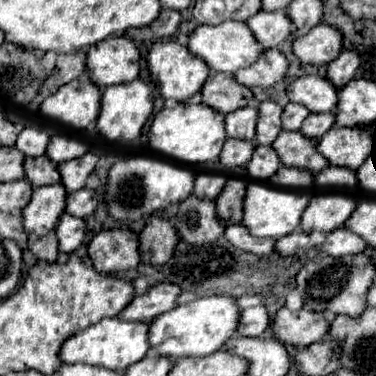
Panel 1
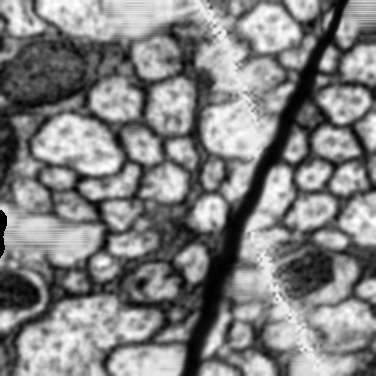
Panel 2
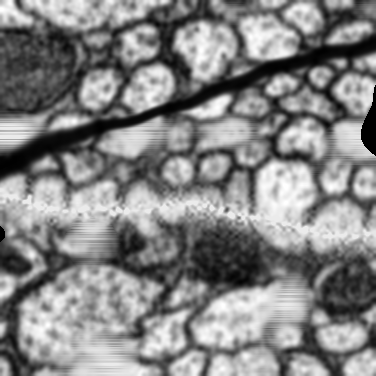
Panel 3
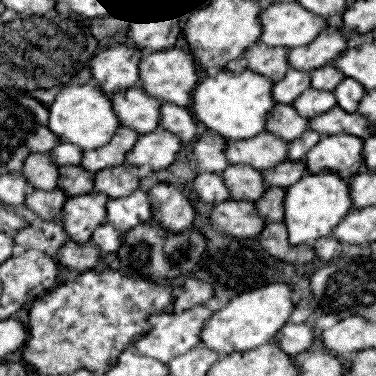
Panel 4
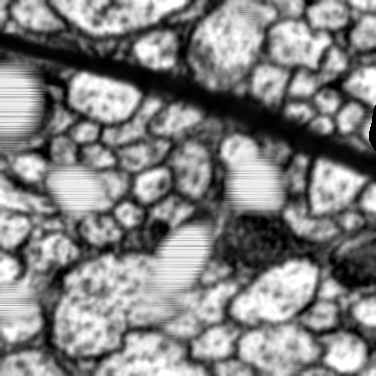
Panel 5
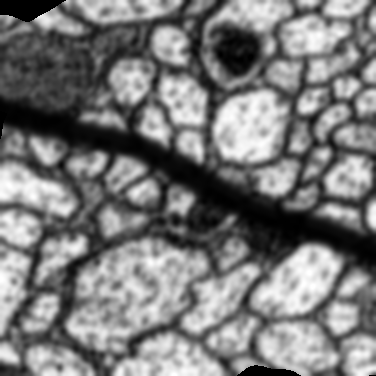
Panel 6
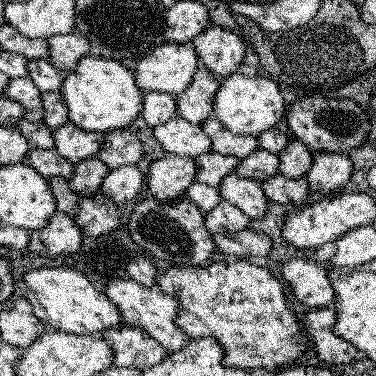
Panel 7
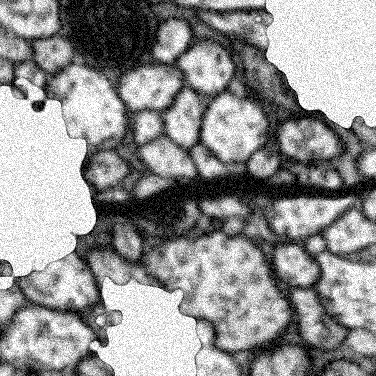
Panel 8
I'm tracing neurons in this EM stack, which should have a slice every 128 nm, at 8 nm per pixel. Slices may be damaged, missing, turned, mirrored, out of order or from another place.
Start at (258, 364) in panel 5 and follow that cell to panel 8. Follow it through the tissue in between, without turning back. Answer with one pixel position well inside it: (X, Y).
(40, 340)

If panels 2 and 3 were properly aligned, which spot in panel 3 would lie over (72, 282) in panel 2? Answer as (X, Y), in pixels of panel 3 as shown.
(55, 250)

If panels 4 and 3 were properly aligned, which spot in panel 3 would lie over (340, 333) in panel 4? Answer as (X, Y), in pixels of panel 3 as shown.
(350, 332)

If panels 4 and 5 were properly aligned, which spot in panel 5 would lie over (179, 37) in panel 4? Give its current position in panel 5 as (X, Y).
(169, 63)

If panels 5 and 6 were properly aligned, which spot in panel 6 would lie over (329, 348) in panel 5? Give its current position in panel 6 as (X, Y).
(326, 355)

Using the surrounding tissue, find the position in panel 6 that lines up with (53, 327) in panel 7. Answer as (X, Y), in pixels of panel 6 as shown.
(329, 309)

